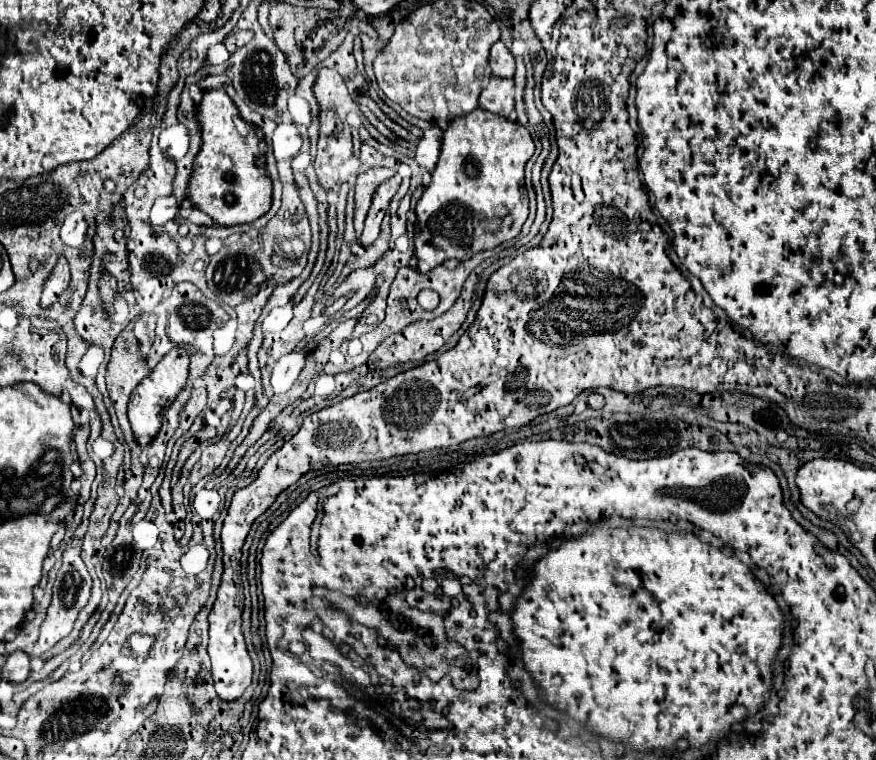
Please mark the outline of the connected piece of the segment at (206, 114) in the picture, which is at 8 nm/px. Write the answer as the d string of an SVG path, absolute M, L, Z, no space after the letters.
M223 89L203 93L197 105L201 127L201 149L193 161L189 179L189 199L219 225L251 223L271 207L271 179L257 167L259 147L255 127L239 117L237 105Z

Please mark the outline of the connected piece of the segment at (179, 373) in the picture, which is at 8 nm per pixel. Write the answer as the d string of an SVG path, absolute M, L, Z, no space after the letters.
M173 347L159 363L157 367L143 379L139 381L139 387L135 387L135 391L131 393L129 405L127 405L127 415L129 415L129 423L133 429L133 435L139 439L143 435L155 437L159 427L161 427L161 413L163 409L177 397L177 393L185 387L187 381L187 373L189 373L189 355L183 347Z

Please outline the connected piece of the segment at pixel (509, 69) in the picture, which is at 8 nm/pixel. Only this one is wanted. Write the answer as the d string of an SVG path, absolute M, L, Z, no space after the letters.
M497 41L491 47L489 63L491 63L491 69L493 69L495 77L513 77L513 73L515 73L515 59L501 41Z

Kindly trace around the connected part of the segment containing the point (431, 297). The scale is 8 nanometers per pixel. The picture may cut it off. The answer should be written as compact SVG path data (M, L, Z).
M421 291L417 295L417 301L423 309L435 309L439 305L439 295L435 291Z

